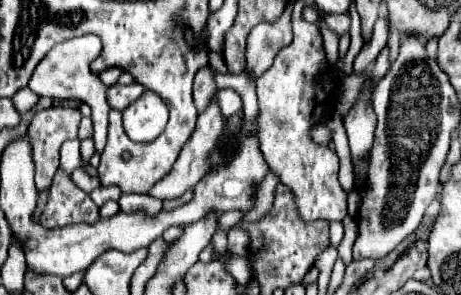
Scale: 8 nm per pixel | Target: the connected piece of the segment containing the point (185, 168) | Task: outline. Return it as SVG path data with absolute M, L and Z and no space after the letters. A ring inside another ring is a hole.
M213 98L211 104L199 114L195 134L191 136L191 140L189 140L189 142L185 144L185 148L181 150L181 154L179 154L179 158L177 158L173 170L171 170L161 182L157 182L157 184L149 190L149 194L155 196L155 198L159 198L159 200L167 200L167 198L177 198L177 196L181 196L183 192L191 190L191 188L207 174L207 170L211 168L211 166L207 164L207 162L209 162L209 160L207 160L207 154L209 154L209 150L213 148L213 144L215 144L217 136L221 134L223 126L225 126L225 116L221 114L217 100Z

